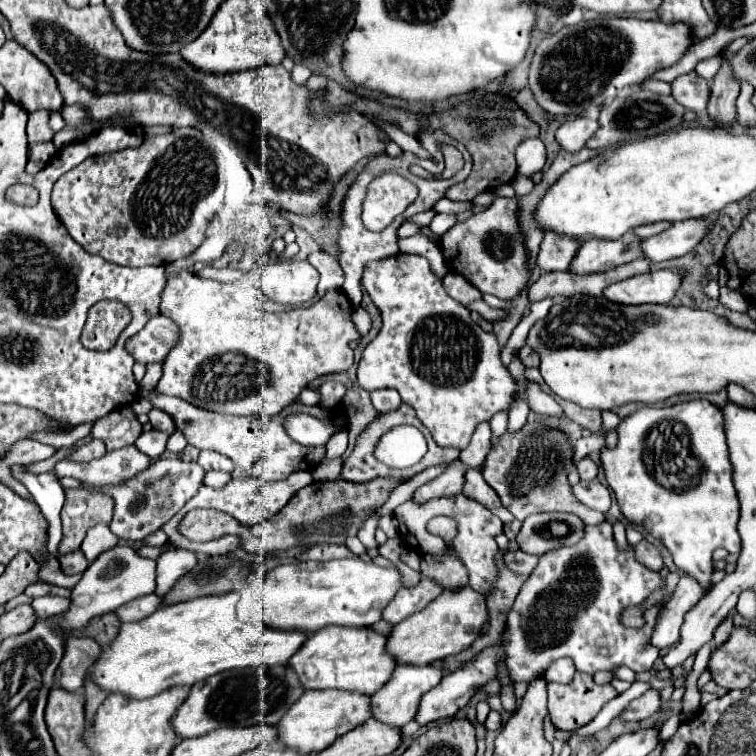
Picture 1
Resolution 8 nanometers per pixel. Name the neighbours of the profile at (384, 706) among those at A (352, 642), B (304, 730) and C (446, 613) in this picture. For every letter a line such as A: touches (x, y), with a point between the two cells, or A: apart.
A: touches (386, 682)
B: touches (370, 708)
C: touches (420, 665)

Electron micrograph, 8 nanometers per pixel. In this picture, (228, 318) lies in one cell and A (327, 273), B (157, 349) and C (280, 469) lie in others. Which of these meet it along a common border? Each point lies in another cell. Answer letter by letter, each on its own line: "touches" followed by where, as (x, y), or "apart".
A: touches (330, 288)
B: touches (178, 331)
C: touches (219, 410)

